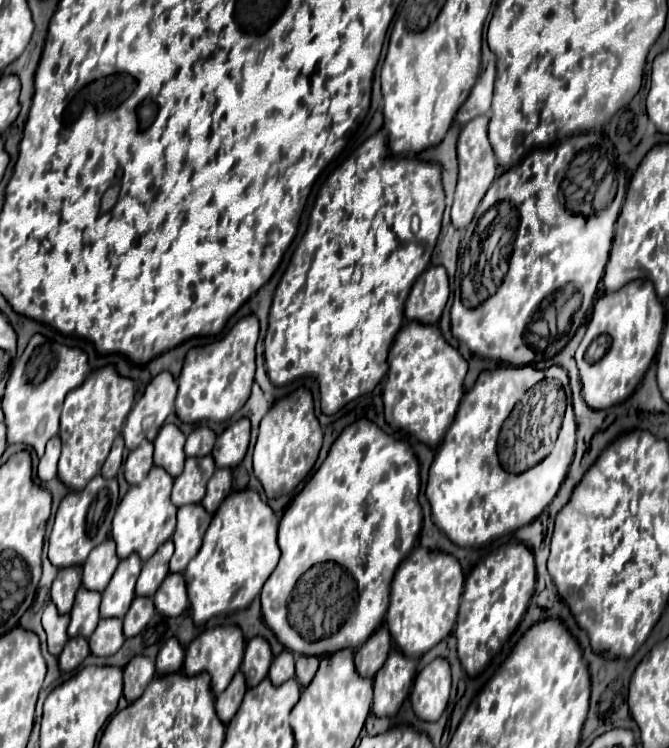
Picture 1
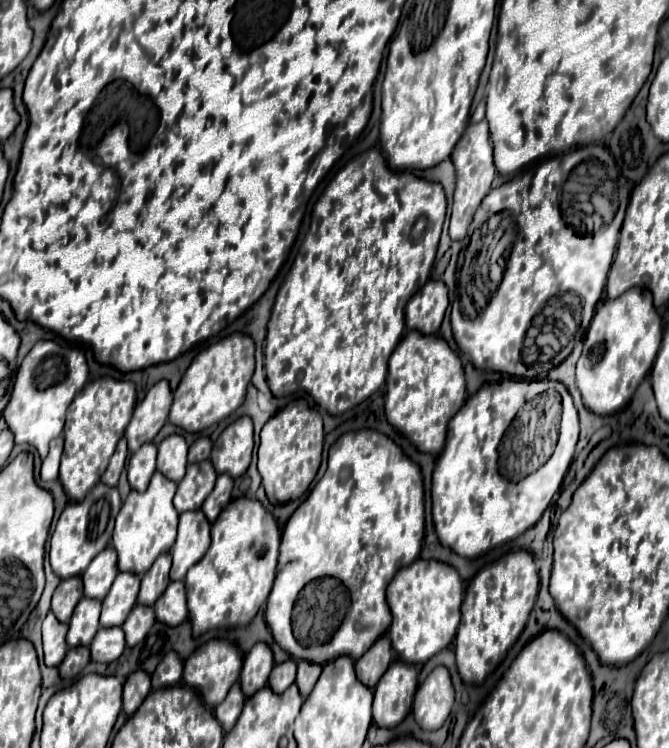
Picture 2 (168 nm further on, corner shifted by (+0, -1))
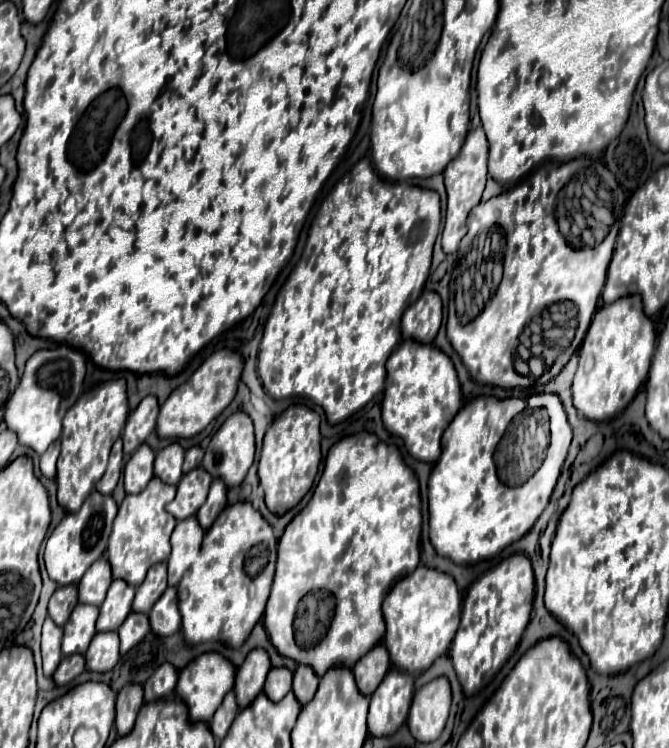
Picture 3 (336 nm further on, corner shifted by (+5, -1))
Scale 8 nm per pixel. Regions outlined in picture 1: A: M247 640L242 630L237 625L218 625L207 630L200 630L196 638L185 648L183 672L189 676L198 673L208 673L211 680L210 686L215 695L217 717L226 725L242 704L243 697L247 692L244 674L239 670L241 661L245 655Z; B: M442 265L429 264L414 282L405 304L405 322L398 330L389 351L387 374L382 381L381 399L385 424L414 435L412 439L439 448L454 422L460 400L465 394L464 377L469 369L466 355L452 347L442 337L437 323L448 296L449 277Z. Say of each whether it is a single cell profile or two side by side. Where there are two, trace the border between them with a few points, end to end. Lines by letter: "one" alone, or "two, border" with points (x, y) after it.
A: two, border (238, 669), (229, 680), (227, 686), (215, 696)
B: two, border (406, 321), (413, 319), (424, 324), (436, 324)

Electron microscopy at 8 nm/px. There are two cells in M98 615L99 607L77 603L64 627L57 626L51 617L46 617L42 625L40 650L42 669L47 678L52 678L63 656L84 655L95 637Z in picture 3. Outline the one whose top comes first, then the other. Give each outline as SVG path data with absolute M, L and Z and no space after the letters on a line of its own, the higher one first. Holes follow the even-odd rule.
M77 603L64 624L64 635L62 643L60 643L63 656L84 655L92 638L95 637L98 615L99 607Z
M46 617L42 625L41 653L42 669L47 678L52 678L59 663L62 660L61 645L64 635L64 627L57 626L51 617Z

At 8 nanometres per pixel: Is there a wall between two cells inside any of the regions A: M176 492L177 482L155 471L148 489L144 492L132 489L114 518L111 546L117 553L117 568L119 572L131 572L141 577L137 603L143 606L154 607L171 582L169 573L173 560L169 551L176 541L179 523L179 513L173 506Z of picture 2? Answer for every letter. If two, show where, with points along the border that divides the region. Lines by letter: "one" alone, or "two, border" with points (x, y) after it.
A: two, border (168, 553), (162, 553), (142, 577)

